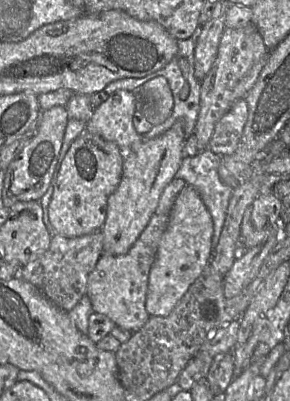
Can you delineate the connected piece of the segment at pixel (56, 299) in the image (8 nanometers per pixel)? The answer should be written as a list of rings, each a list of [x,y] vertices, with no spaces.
[[[102,230],[75,238],[56,234],[49,249],[21,268],[19,277],[36,286],[50,301],[69,312],[86,295],[87,280],[103,254]]]

